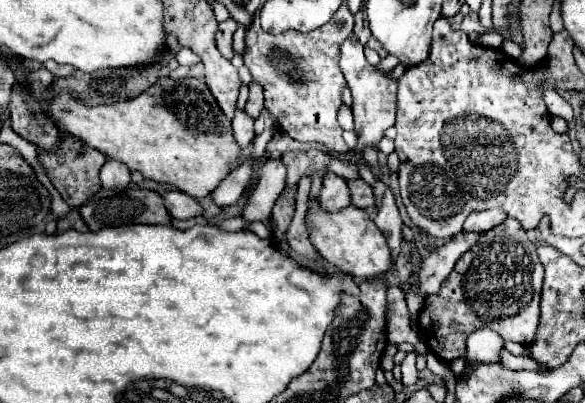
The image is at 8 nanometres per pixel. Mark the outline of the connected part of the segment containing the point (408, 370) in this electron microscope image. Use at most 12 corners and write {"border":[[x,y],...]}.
{"border":[[411,351],[401,363],[403,385],[417,381],[415,359],[417,353]]}

